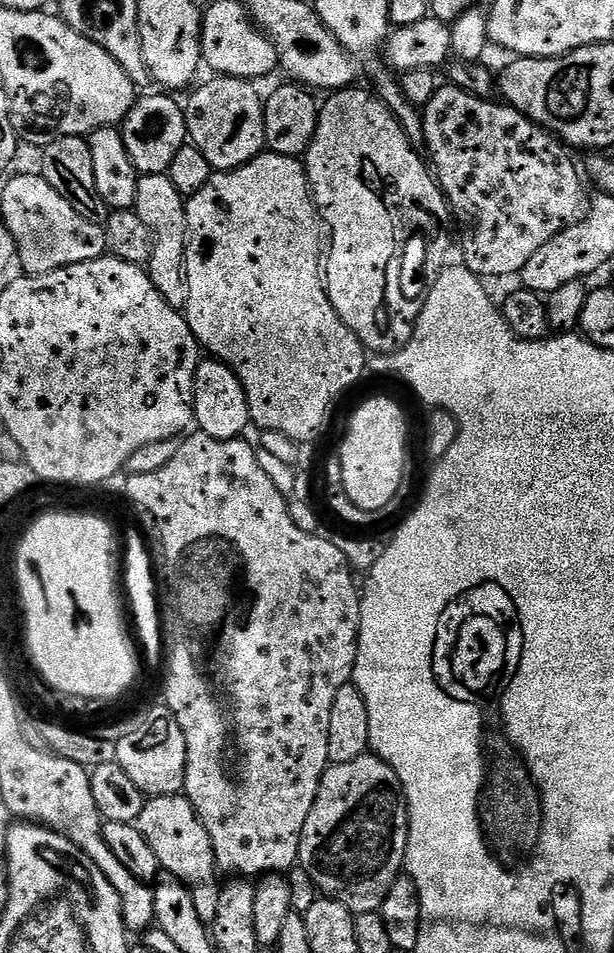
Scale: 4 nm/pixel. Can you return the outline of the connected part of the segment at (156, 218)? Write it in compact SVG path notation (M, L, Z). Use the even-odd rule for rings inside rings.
M168 175L140 176L136 181L136 207L138 218L146 222L152 235L152 253L146 265L148 277L154 282L158 294L172 308L188 307L188 283L184 277L184 247L188 241L188 214L185 197L170 182Z

